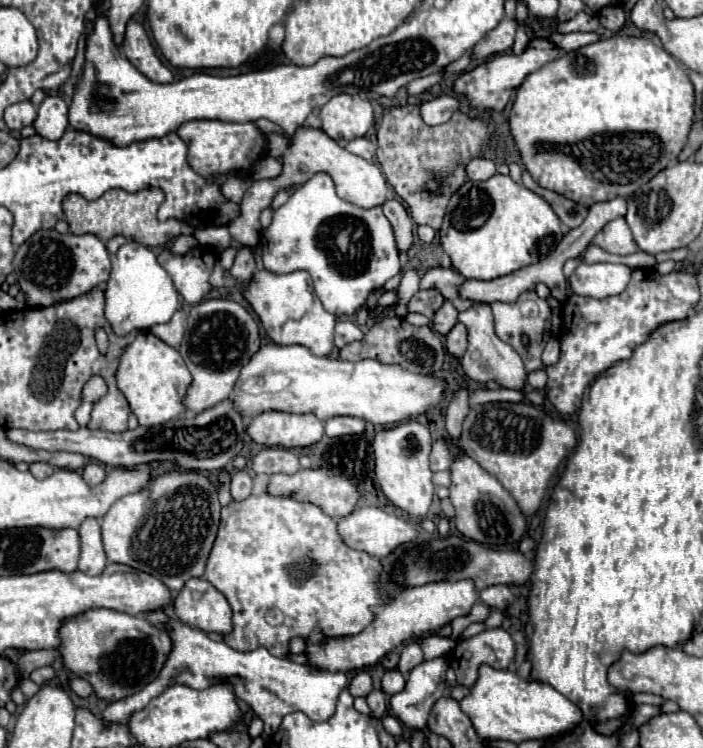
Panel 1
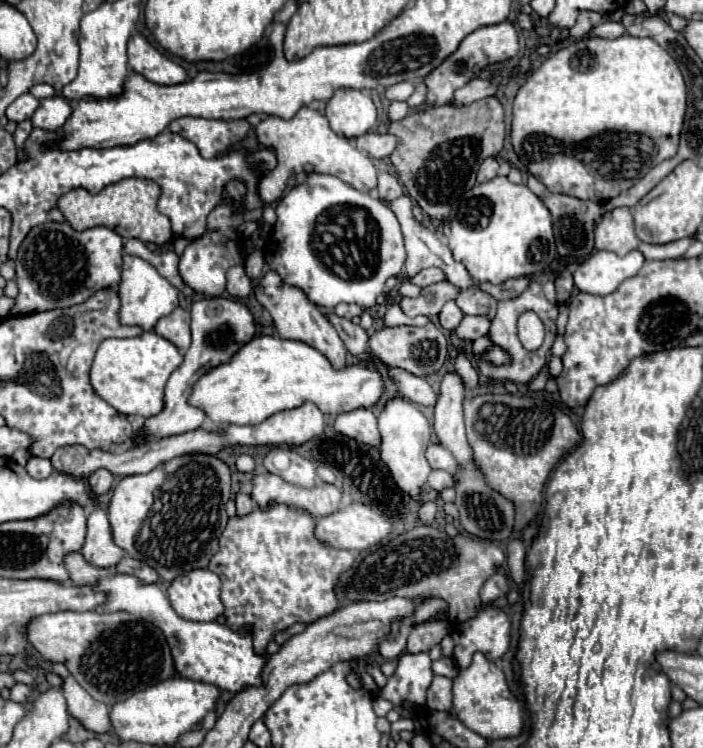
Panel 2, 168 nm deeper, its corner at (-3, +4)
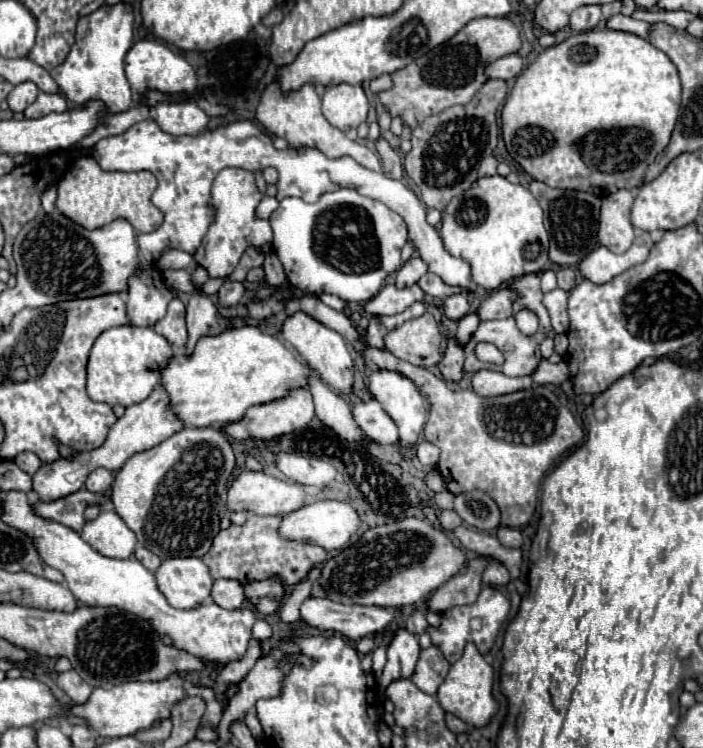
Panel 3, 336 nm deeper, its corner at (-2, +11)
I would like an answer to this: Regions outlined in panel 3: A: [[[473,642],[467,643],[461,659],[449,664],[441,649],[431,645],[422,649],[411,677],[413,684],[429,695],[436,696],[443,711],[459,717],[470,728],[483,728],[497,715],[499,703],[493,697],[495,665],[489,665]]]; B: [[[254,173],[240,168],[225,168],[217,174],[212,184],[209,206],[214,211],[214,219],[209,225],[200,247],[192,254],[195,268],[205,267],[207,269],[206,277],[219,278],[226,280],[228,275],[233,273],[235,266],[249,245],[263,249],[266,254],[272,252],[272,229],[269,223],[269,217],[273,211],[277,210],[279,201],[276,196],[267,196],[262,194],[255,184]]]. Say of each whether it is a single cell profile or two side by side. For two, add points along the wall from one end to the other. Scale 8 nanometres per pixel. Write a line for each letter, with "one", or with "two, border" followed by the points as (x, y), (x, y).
A: two, border (450, 664), (444, 679), (436, 690), (436, 695)
B: two, border (264, 194), (256, 205), (255, 215), (267, 220)

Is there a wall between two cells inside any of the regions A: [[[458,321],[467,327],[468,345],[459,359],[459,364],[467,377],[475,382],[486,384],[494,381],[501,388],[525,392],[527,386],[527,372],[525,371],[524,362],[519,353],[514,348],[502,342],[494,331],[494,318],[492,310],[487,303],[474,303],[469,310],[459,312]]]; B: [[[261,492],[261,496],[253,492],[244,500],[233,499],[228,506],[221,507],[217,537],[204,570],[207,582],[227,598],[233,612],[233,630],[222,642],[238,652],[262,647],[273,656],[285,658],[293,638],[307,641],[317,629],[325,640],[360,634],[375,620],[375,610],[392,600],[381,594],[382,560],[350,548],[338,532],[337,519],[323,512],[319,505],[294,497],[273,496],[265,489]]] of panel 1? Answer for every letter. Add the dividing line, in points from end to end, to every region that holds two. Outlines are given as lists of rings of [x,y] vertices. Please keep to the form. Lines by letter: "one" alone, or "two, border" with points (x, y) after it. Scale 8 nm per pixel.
A: one
B: one

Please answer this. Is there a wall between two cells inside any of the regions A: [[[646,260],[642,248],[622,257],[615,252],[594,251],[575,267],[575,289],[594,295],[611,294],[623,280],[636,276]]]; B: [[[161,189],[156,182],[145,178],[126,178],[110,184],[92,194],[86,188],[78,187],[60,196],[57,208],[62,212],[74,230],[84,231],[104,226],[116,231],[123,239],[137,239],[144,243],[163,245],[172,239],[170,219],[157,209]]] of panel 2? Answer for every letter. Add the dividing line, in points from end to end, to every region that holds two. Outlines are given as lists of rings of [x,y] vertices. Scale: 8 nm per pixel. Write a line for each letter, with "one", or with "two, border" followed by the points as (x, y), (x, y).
A: one
B: one

